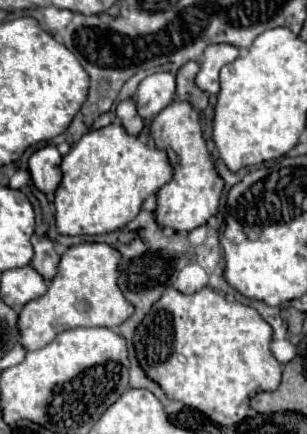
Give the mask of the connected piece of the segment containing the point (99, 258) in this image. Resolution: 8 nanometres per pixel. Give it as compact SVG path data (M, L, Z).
M80 243L70 247L58 265L56 277L50 281L44 297L26 303L20 311L18 325L22 331L20 343L28 349L48 345L58 333L74 327L112 327L122 325L132 313L134 305L124 297L118 287L120 251L108 243Z

